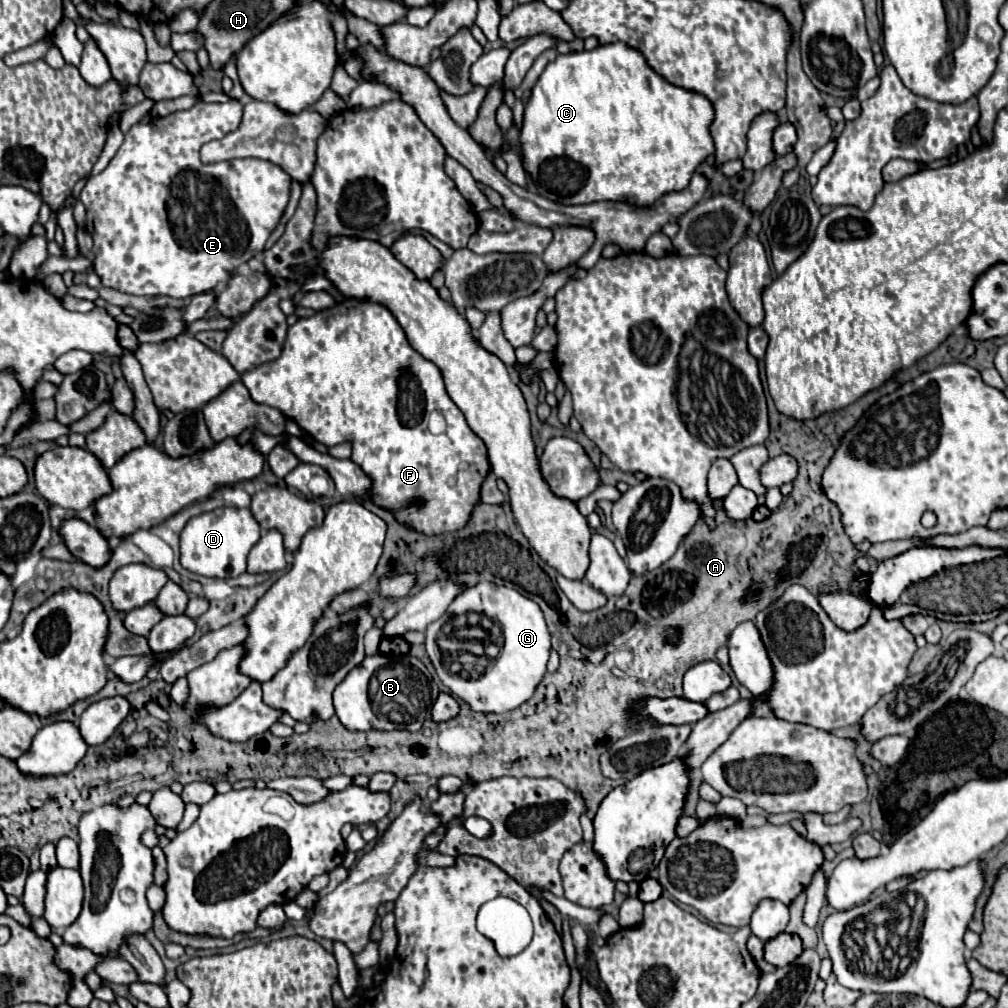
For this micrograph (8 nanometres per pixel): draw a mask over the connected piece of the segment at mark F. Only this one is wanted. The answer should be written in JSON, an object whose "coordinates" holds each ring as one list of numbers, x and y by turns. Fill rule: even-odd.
{"coordinates":[[342,299,338,301,334,307,330,309,324,309,324,311,318,311,314,313,312,317,306,317,306,319,298,319,292,327,288,327,288,337,284,341,284,349,280,353,280,357,276,361,268,361,248,373,242,375,242,383,246,385,246,389,250,391,250,397,256,401,256,403,262,403,262,405,270,405,270,407,276,407,280,409,288,419,296,421,300,429,304,429,306,433,310,433,316,441,320,441,322,445,326,447,334,447,338,443,352,443,354,445,354,457,352,461,356,465,360,465,364,469,366,475,372,477,372,501,380,507,386,507,390,509,398,521,414,527,416,531,422,531,426,535,438,535,438,533,448,533,448,531,456,531,456,529,462,529,474,509,474,503,480,499,480,485,484,481,484,477,488,475,490,471,490,461,488,461,488,451,486,451,486,445,484,441,468,427,462,411,454,405,454,401,448,397,446,393,446,387,444,387,444,381,442,381,442,373,440,369,424,359,422,355,418,355,412,345,408,343,402,327,398,325,398,321,394,319,394,315,384,307,384,305,378,305,378,303,370,303,370,301,360,301,360,299],[434,409,440,409,446,417,446,423,448,423,448,429,442,433,442,435,432,435,428,431,428,413,434,411],[416,497,422,497,426,503,424,505,418,505,416,503]]}

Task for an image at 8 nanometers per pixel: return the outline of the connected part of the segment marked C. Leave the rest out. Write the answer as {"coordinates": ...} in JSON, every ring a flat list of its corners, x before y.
{"coordinates":[[622,41,610,43,610,45,598,45,592,51,558,55,556,61,548,63,542,75,538,77,536,85,532,87,532,95,524,107,526,107,524,127,520,131,522,149,524,149,524,169,530,171,530,175,534,177,534,183,538,185,538,193,542,197,564,203,564,205,584,205,584,203,596,203,596,201,624,201,628,205,652,205,652,201,658,201,664,193,686,189,696,167,708,155,714,153,712,135,708,133,714,121,714,105,702,93,688,93,688,89,680,89,678,85,668,85,668,81,664,81,664,77,660,77,648,65,648,61,644,61,644,53,640,53,638,49,632,49,630,45,624,45]]}

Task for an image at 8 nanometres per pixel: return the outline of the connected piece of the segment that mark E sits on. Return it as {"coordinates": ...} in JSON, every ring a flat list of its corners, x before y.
{"coordinates":[[228,101,228,103,196,103,192,109,170,113,166,117,156,117,156,119,150,119,148,123,136,123,124,135,124,143,118,149,118,153,114,155,114,159,110,161,110,165,102,173,98,173,86,181,78,199,84,203,84,207,88,209,88,215,92,217,88,227,90,227,90,235,94,239,94,255,96,255,94,267,96,267,96,273,100,275,104,287,112,287,112,289,132,293,132,295,168,295,168,297,176,297,176,299,186,299,196,293,224,287,240,263,246,263,248,259,262,253,262,249,264,249,270,233,276,229,276,225,284,213,284,207,288,203,288,197,290,197,292,179,288,177,288,173,270,161,262,161,262,159,254,159,254,157,220,161,220,163,212,163,212,165,204,165,200,161,200,147,208,141,220,139,220,137,228,135,230,131,238,129,240,117,242,117,242,103]]}

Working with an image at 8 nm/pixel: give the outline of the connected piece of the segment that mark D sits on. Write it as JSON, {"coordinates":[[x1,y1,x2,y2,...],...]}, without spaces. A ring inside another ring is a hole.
{"coordinates":[[218,507,214,511,192,517,180,535,180,563,184,569,204,575,230,579,246,571,246,557,260,539,260,525,250,509]]}

